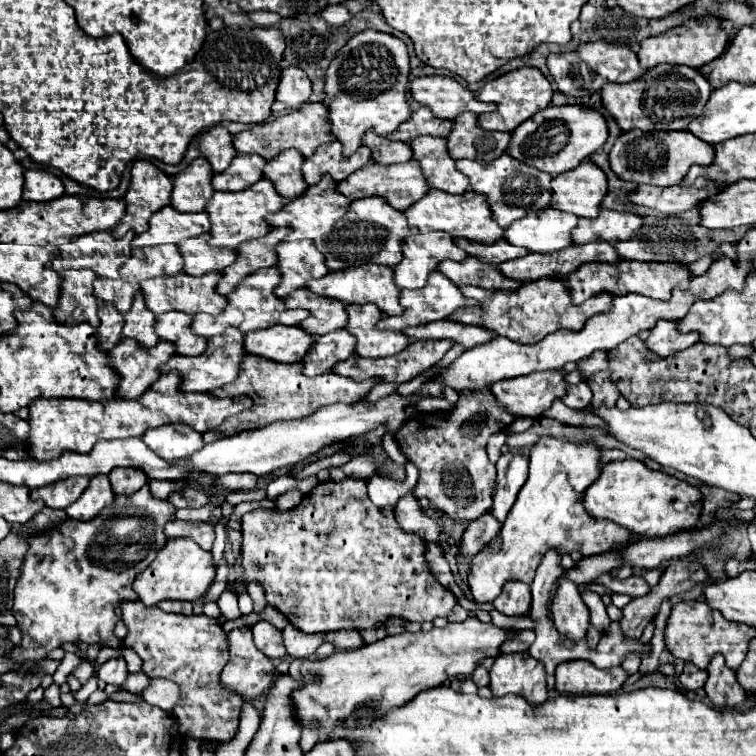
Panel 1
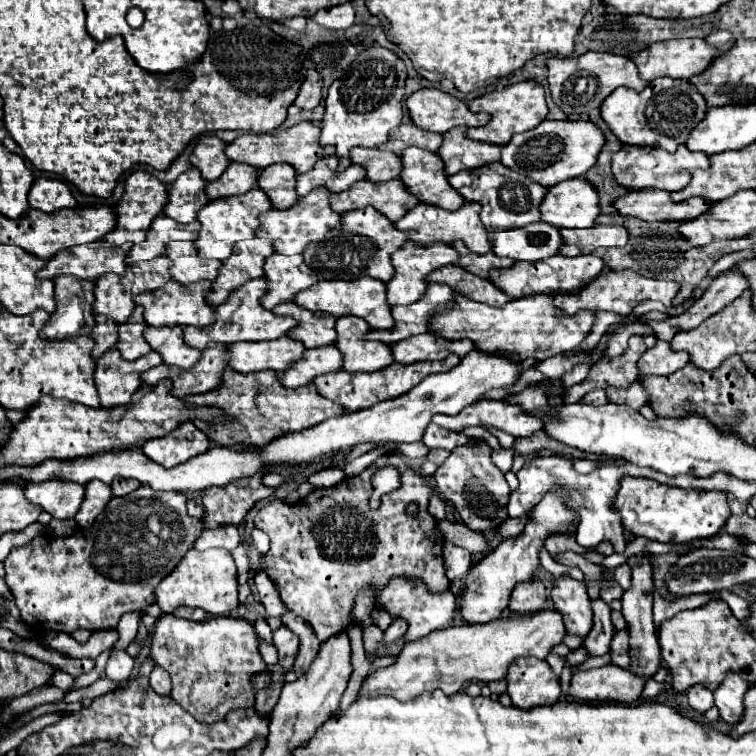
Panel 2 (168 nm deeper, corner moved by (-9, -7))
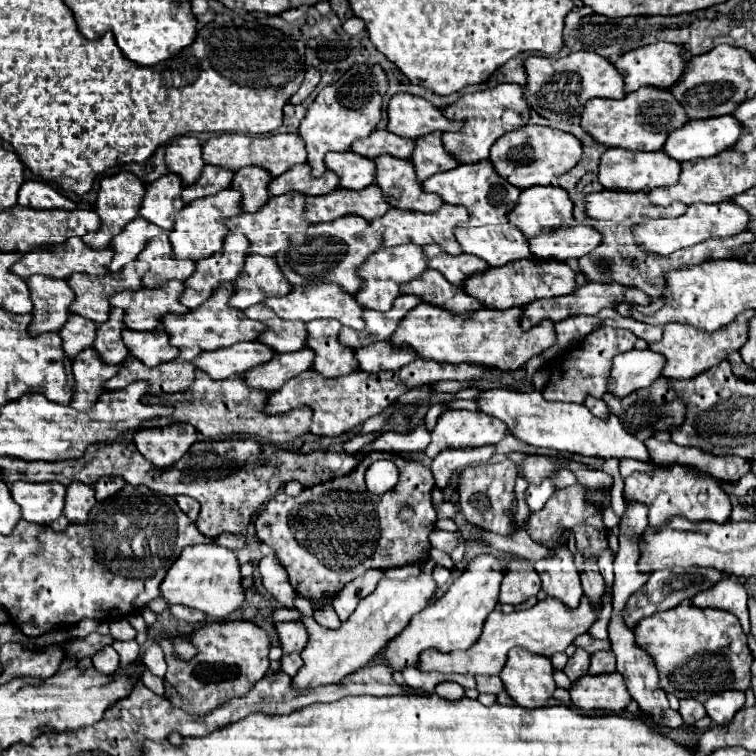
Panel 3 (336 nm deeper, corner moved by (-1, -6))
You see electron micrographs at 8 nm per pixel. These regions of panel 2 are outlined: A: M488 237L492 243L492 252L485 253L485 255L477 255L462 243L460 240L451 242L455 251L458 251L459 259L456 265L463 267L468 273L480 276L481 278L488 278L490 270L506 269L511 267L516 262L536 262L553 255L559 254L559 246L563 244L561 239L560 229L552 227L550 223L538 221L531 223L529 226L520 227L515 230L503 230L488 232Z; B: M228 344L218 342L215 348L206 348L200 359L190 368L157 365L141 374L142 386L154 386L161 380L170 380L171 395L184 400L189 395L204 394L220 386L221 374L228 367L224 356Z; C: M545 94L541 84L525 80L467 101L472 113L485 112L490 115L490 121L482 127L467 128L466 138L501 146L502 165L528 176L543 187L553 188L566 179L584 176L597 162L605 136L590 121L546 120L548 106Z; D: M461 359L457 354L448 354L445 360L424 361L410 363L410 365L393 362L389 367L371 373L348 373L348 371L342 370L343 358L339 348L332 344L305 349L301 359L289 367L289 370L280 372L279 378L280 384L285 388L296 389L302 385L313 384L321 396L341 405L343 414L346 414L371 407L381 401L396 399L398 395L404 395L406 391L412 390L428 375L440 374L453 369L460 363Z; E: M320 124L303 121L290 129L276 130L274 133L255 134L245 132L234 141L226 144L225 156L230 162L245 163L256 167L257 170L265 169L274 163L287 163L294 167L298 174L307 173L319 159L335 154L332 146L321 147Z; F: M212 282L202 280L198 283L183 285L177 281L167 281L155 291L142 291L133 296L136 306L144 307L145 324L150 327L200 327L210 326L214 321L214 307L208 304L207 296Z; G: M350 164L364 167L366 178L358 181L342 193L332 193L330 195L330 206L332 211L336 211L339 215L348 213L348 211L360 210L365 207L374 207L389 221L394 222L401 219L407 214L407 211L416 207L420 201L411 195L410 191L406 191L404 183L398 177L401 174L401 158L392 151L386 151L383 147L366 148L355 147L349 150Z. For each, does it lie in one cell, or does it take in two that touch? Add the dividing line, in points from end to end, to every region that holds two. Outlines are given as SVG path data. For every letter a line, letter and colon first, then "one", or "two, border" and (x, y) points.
A: two, border (491, 253), (511, 258), (515, 262)
B: one
C: two, border (545, 120), (528, 130), (516, 133), (501, 146)
D: two, border (341, 370), (332, 370), (318, 374), (311, 381), (312, 383)
E: one
F: one
G: two, border (366, 178), (368, 181), (373, 182), (397, 178)

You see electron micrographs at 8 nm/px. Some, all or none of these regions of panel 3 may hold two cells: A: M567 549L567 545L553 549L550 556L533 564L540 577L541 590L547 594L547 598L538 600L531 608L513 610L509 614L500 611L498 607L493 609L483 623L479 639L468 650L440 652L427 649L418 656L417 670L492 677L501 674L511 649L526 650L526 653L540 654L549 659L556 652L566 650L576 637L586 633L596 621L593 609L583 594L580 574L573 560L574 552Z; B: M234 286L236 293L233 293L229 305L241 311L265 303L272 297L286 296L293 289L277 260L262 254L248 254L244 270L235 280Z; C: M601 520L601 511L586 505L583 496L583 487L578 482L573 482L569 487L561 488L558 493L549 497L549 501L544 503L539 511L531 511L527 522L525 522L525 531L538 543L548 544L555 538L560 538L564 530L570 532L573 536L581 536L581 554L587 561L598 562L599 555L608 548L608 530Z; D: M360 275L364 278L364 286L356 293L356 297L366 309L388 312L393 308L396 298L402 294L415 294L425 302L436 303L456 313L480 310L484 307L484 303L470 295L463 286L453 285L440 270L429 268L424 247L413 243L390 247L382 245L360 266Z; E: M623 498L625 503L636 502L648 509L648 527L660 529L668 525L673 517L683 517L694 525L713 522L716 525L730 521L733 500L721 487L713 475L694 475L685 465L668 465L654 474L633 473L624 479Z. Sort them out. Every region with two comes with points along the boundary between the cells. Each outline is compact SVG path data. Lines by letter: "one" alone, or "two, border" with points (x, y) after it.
A: two, border (583, 594), (580, 597), (579, 604), (574, 609), (567, 608), (553, 596), (548, 597)
B: one
C: one
D: two, border (429, 268), (418, 277), (406, 281), (400, 287), (401, 294)
E: one

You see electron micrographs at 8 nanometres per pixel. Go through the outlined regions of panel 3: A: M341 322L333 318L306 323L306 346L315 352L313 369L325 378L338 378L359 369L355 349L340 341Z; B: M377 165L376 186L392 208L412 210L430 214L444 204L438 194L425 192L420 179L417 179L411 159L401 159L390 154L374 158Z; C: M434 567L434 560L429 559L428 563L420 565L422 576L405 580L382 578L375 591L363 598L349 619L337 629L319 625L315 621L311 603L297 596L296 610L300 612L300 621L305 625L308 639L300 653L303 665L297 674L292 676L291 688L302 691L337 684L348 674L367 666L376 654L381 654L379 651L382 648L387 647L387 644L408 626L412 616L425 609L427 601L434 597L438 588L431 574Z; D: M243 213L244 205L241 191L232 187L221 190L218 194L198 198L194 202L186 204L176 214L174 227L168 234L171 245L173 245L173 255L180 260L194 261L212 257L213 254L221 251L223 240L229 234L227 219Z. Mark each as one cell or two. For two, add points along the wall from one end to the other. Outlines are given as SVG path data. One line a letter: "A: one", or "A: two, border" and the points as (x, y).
A: one
B: one
C: one
D: one

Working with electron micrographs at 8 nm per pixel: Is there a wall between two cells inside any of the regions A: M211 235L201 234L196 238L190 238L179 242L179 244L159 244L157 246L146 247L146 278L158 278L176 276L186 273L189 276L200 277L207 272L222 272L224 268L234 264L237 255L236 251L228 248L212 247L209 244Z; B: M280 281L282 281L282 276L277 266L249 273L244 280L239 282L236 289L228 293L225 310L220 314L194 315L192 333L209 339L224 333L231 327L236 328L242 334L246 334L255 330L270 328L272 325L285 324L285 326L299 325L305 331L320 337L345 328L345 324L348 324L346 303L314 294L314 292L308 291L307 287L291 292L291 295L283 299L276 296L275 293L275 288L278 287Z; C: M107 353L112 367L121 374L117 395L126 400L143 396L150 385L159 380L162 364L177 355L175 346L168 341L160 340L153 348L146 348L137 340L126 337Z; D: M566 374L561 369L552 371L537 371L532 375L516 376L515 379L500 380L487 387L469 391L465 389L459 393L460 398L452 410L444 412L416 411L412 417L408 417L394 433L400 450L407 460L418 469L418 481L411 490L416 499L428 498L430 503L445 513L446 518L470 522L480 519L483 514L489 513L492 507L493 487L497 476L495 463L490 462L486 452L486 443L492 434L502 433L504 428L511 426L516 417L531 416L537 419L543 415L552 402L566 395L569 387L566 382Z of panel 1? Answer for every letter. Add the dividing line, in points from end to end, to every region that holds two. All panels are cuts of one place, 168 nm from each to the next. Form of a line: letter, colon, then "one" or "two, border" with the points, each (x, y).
A: two, border (177, 245), (183, 257), (184, 272)
B: two, border (285, 299), (284, 302), (289, 308), (304, 308), (309, 313), (298, 324)
C: one
D: two, border (488, 386), (488, 390), (496, 400), (511, 414), (517, 416)

